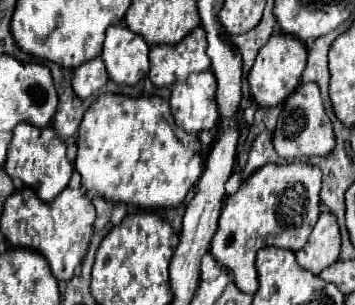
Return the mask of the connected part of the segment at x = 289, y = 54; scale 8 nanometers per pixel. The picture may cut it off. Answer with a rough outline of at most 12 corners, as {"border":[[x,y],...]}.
{"border":[[290,34],[262,46],[248,74],[258,108],[282,104],[300,84],[306,46]]}

